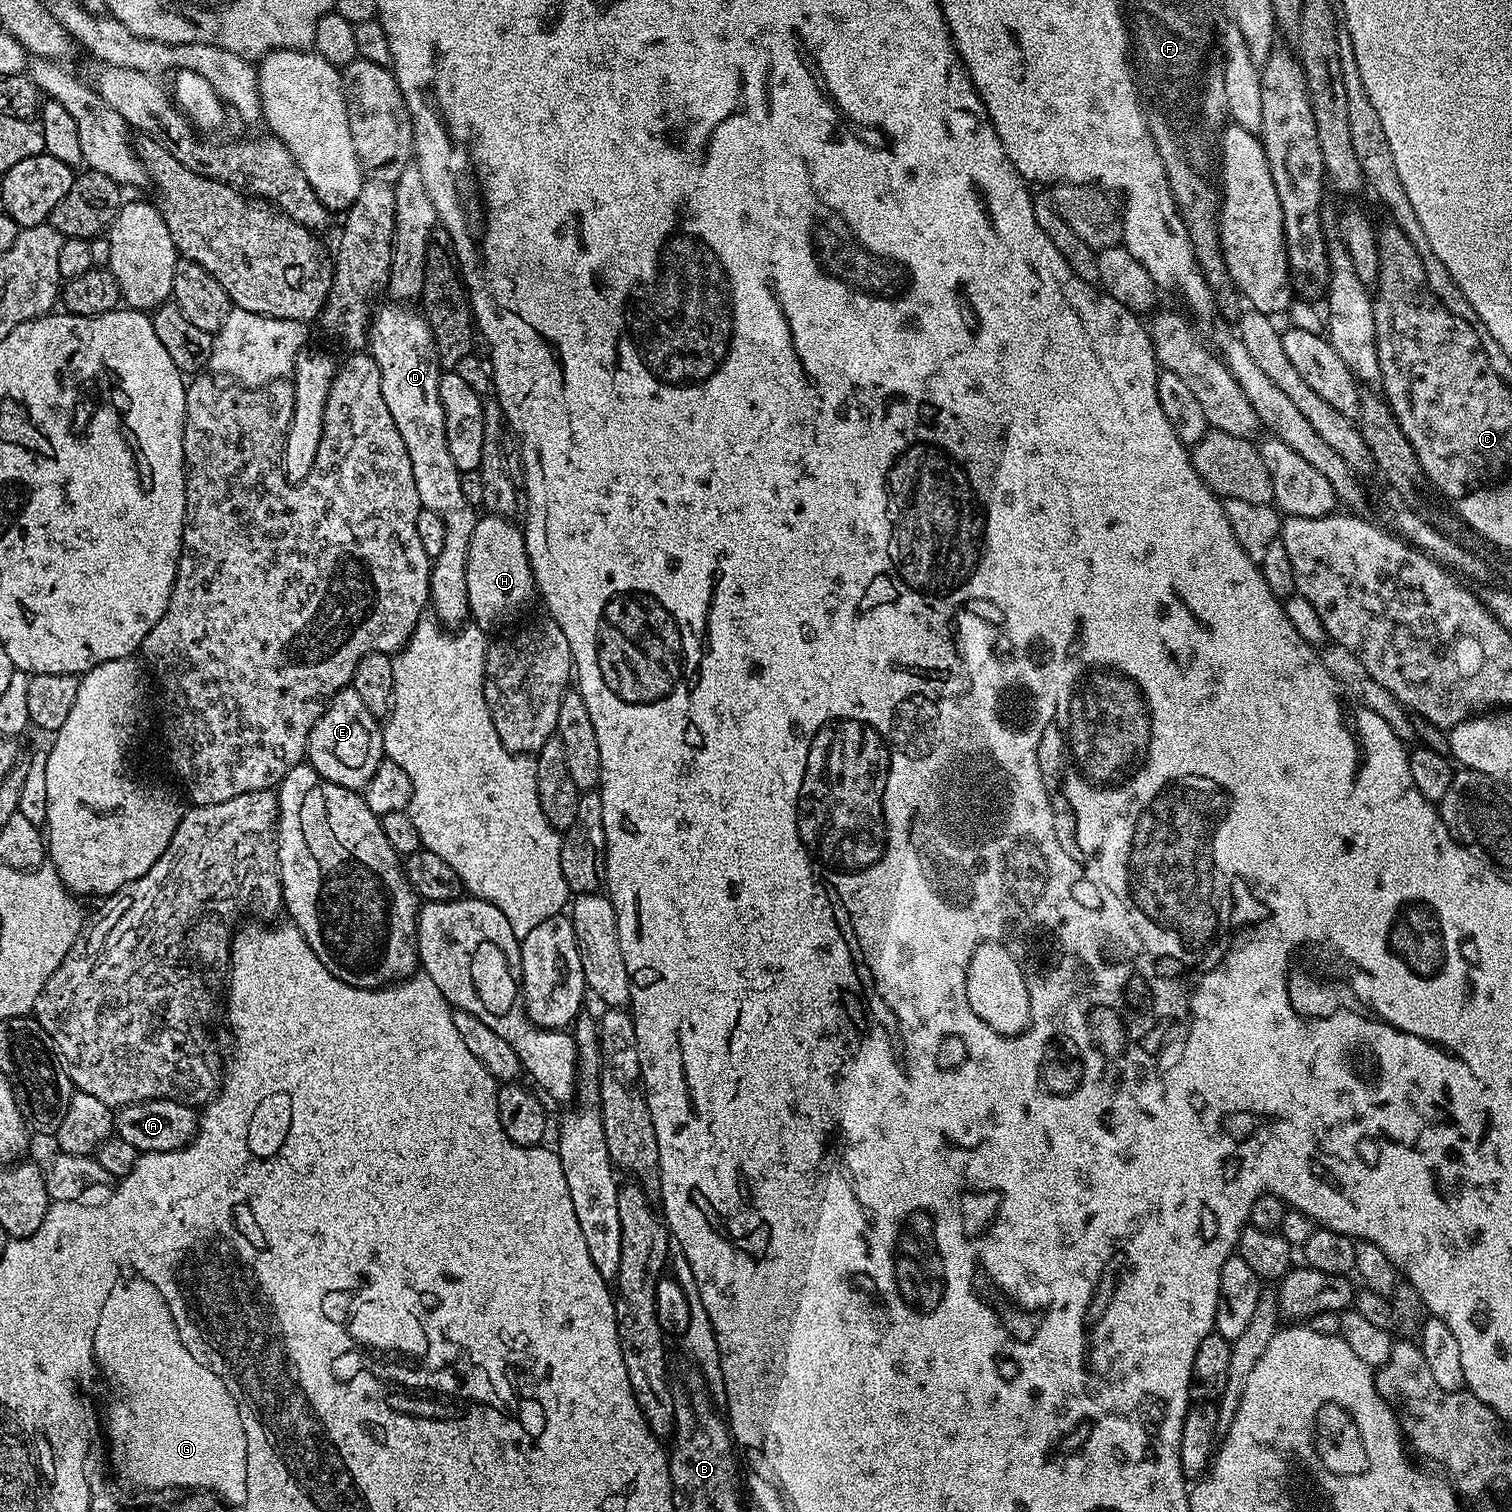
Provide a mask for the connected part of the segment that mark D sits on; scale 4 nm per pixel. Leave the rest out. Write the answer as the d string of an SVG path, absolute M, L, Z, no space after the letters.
M388 302L385 308L377 307L368 329L366 348L374 362L378 362L378 370L382 374L382 399L386 401L394 426L398 426L398 434L402 434L402 442L406 444L420 506L434 510L446 528L442 554L432 560L428 586L444 584L442 592L458 592L460 588L462 598L467 598L467 555L470 554L470 540L478 512L473 504L466 502L466 494L462 494L462 473L458 466L454 466L454 458L450 458L450 446L446 446L446 418L442 398L438 398L442 369L436 359L436 343L423 315L412 308L415 307L400 302Z

